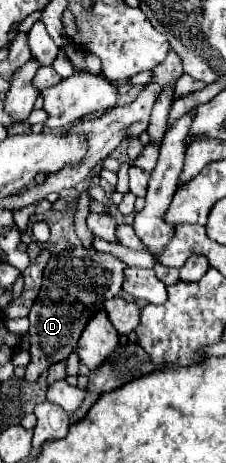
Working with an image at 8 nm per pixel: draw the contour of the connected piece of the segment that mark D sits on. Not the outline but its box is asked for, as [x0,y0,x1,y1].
[26,247,128,381]

